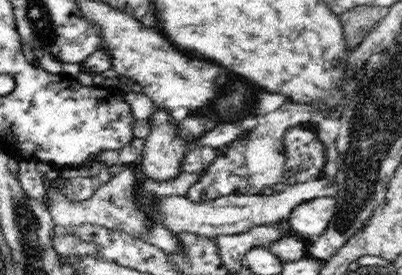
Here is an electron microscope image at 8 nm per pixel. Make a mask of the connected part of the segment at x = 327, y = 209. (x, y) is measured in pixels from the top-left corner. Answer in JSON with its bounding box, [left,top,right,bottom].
[287,196,336,241]

